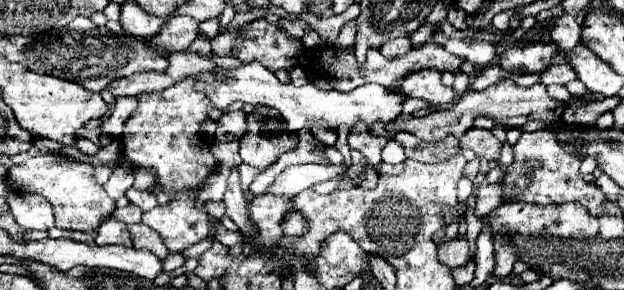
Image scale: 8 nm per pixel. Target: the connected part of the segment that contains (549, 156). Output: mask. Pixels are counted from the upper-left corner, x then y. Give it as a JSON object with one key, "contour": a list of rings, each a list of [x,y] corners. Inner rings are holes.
{"contour":[[[548,138],[544,142],[518,142],[514,148],[514,158],[516,162],[512,166],[506,168],[506,178],[504,178],[504,184],[512,184],[514,180],[518,180],[520,176],[528,176],[532,182],[530,182],[530,188],[526,188],[524,192],[516,194],[516,196],[508,196],[506,202],[514,202],[514,200],[520,200],[520,202],[534,202],[534,204],[564,204],[564,202],[578,202],[582,206],[586,206],[590,210],[590,214],[602,214],[602,202],[606,200],[606,196],[602,194],[602,190],[596,186],[596,184],[590,184],[590,182],[584,182],[582,180],[582,174],[580,174],[580,156],[578,154],[570,154],[566,152],[560,142],[556,142],[554,138]],[[528,158],[538,158],[542,162],[542,168],[528,168],[524,164],[524,160]]]}

